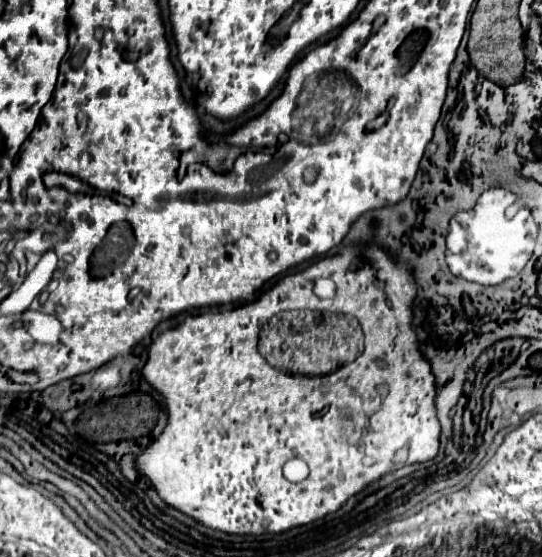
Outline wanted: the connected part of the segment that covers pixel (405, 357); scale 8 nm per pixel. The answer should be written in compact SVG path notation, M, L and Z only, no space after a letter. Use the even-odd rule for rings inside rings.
M345 247L339 255L333 257L325 257L313 265L309 265L303 271L291 273L285 279L281 279L275 287L271 287L269 291L265 291L259 301L249 303L245 307L237 307L237 309L229 309L223 313L203 313L197 317L187 317L183 321L183 325L169 329L165 333L161 333L153 345L149 347L149 359L147 365L143 369L143 377L159 391L167 397L167 411L169 411L169 423L165 427L165 431L161 433L161 437L145 449L145 453L137 459L137 471L141 475L145 475L155 489L159 491L159 495L163 497L163 501L187 515L191 515L193 519L197 519L199 523L225 531L225 533L235 533L235 535L261 535L261 533L281 533L287 531L291 527L299 527L299 525L307 525L315 519L325 517L327 513L337 511L351 495L355 495L357 491L361 491L365 485L369 485L371 481L379 479L381 475L399 469L403 465L411 465L417 461L429 461L437 455L439 449L439 421L435 415L435 377L429 369L429 363L425 363L425 359L421 359L415 335L411 331L411 301L415 295L415 283L413 277L409 275L409 271L405 271L405 267L397 267L393 263L393 259L389 259L389 255L385 255L379 247ZM319 277L329 277L335 281L337 285L337 293L333 299L319 299L313 293L313 285ZM287 309L309 309L309 311L335 311L335 313L345 313L345 315L353 315L359 319L363 335L365 335L365 351L349 365L343 365L341 369L337 369L331 375L325 377L299 377L299 375L285 375L277 369L273 369L257 351L257 333L261 331L261 327L277 313L287 311ZM323 385L329 385L327 393L323 393ZM299 457L309 465L309 477L301 483L291 483L283 477L283 465L293 459Z

